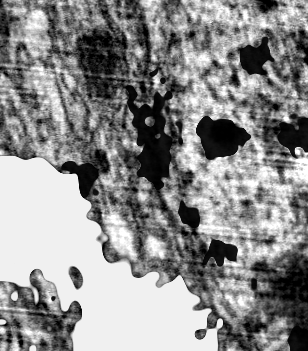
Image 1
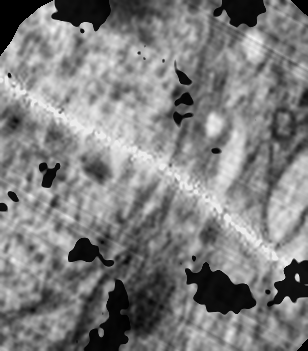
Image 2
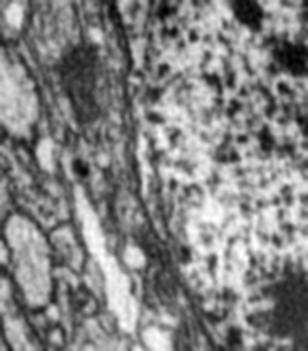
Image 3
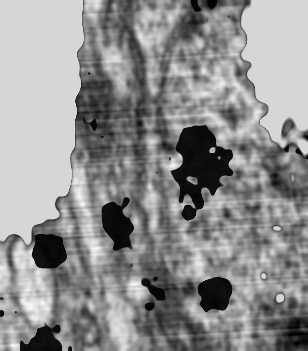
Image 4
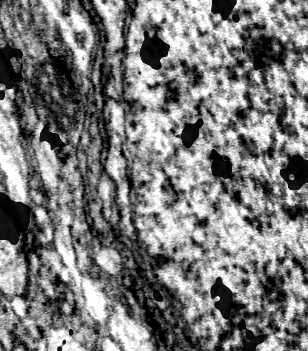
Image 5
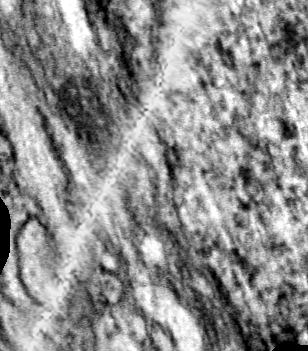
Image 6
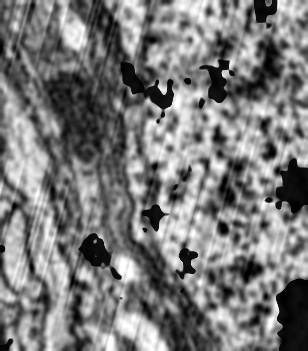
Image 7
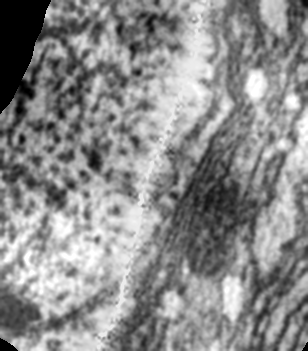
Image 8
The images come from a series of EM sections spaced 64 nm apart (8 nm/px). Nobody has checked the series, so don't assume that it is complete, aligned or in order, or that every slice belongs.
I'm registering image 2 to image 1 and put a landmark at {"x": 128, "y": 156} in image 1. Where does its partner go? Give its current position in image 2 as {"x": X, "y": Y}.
{"x": 185, "y": 217}

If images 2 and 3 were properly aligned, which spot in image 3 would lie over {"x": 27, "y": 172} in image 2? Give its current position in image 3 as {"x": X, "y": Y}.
{"x": 259, "y": 92}

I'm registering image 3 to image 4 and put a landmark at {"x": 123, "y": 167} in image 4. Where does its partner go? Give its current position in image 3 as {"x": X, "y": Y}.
{"x": 111, "y": 139}

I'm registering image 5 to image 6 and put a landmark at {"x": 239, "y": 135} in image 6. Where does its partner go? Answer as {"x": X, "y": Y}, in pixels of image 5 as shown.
{"x": 199, "y": 153}

